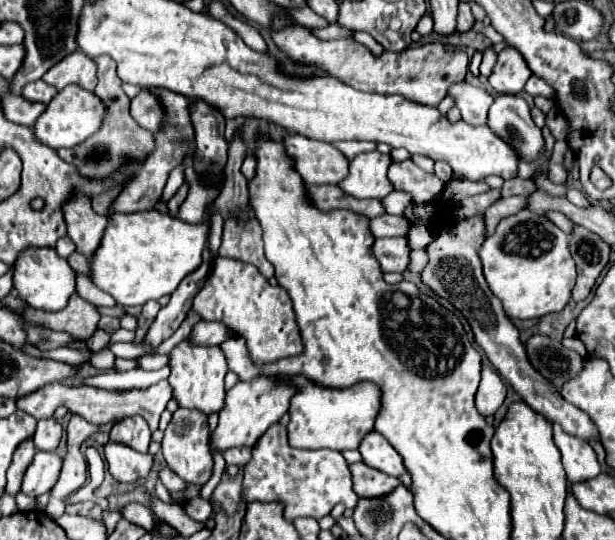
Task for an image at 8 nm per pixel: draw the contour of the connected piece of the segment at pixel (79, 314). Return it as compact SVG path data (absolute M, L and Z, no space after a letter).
M73 294L69 298L69 304L63 310L47 312L47 310L27 306L23 318L35 326L43 326L43 328L57 330L57 332L67 332L75 336L77 340L89 340L91 334L97 330L97 322L101 314L95 304L89 304L81 296Z

